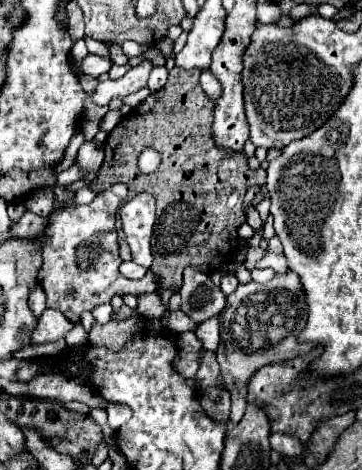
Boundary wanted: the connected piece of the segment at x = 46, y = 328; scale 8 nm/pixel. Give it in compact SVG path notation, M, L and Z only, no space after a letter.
M46 309L36 321L36 329L32 331L32 343L54 343L62 339L74 323L70 323L60 311Z

